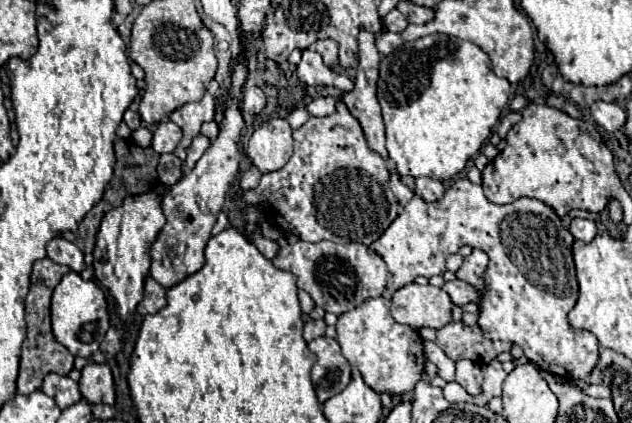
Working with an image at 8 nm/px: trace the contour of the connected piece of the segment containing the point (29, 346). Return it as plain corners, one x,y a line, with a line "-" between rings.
41,259
33,265
31,273
31,289
25,299
25,321
27,321
27,339
23,343
21,353
21,367
19,367
19,379
17,379
17,393
29,395
33,391
41,389
41,383
45,375
57,373
57,375
69,375
73,369
73,355
69,349
65,349
51,331
51,295
57,283
63,275
67,275
71,269
65,265
57,265
51,259

